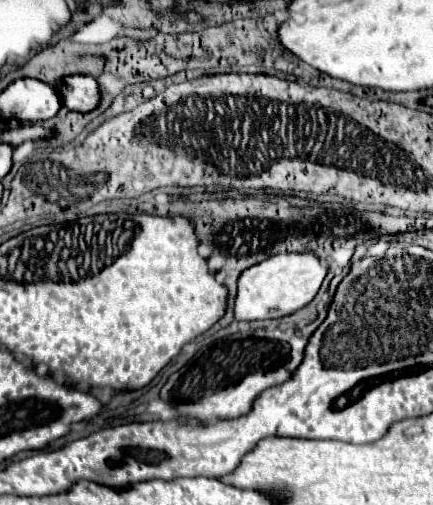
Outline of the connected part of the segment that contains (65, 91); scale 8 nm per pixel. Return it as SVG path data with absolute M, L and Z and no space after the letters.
M71 75L65 77L61 85L57 85L59 95L63 97L63 103L71 111L93 111L101 103L99 85L89 75Z

